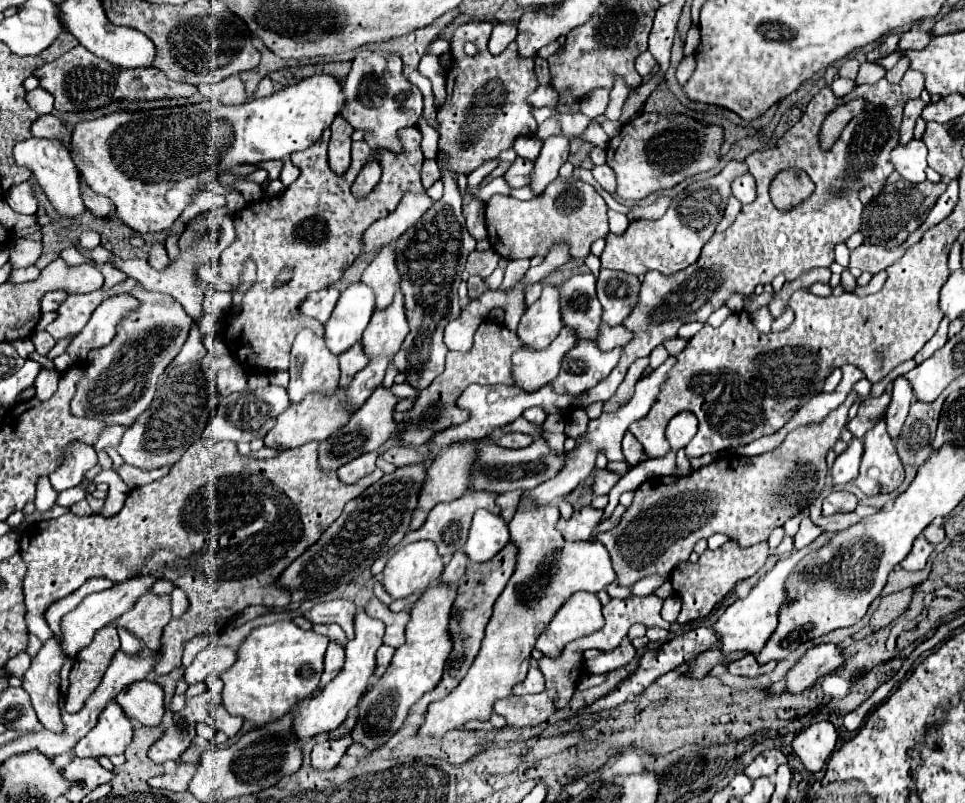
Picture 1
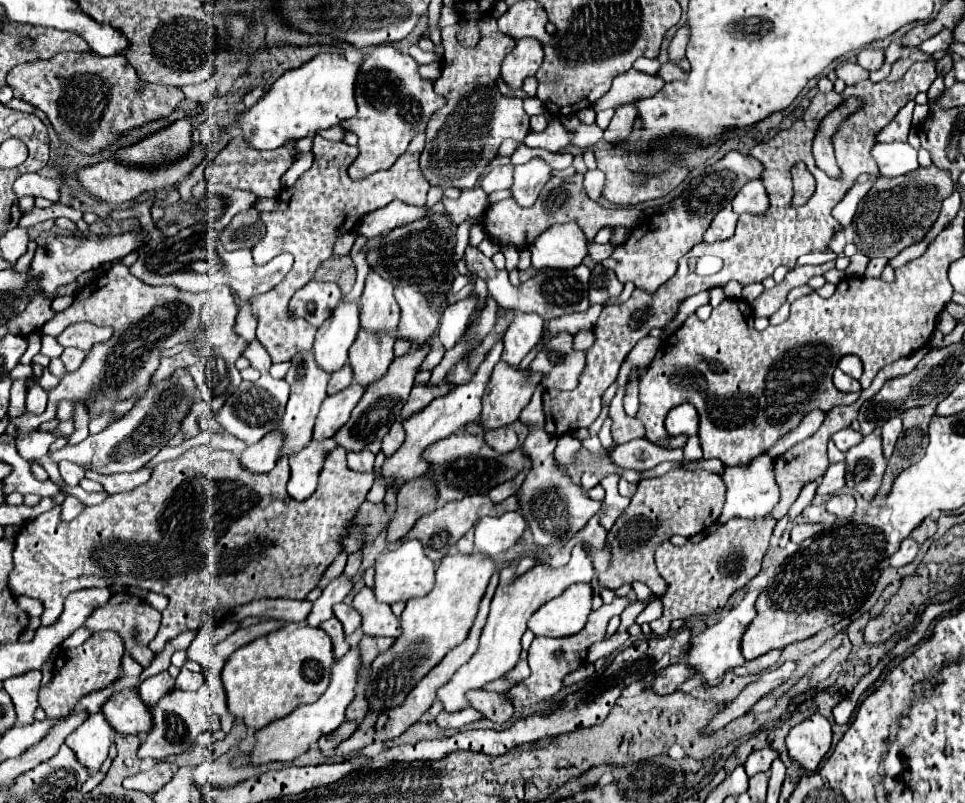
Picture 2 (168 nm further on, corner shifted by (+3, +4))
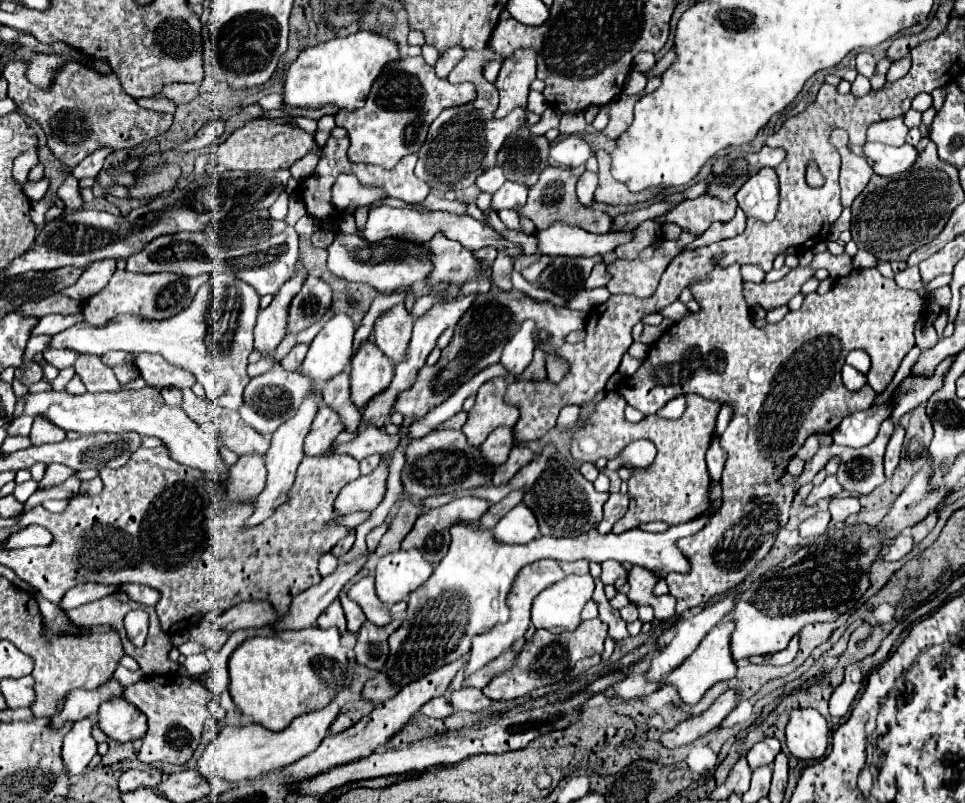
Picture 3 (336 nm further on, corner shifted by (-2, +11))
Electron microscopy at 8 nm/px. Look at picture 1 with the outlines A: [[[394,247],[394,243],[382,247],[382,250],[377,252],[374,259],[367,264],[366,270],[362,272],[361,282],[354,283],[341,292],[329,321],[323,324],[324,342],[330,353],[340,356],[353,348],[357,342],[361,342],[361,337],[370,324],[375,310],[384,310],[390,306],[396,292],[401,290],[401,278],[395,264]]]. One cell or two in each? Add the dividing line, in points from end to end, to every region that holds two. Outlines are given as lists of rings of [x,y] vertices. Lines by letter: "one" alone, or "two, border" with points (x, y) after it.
A: two, border (360, 282), (367, 284), (373, 291), (375, 309)

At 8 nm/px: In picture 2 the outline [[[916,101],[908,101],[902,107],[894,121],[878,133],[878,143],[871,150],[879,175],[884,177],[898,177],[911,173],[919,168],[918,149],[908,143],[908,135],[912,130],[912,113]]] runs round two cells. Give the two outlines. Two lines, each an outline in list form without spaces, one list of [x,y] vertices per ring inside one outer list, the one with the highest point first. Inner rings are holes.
[[[915,100],[908,101],[895,115],[894,121],[891,121],[891,124],[878,133],[877,141],[880,143],[908,142],[908,135],[913,129],[912,113],[915,104]]]
[[[878,142],[871,155],[879,167],[880,176],[898,177],[919,168],[917,151],[908,142]]]

